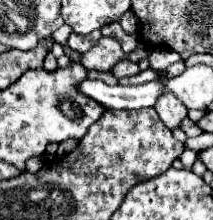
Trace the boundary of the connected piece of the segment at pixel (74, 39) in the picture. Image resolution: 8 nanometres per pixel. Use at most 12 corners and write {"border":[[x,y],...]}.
{"border":[[100,30],[86,36],[72,34],[68,46],[76,52],[88,52],[102,38]]}

